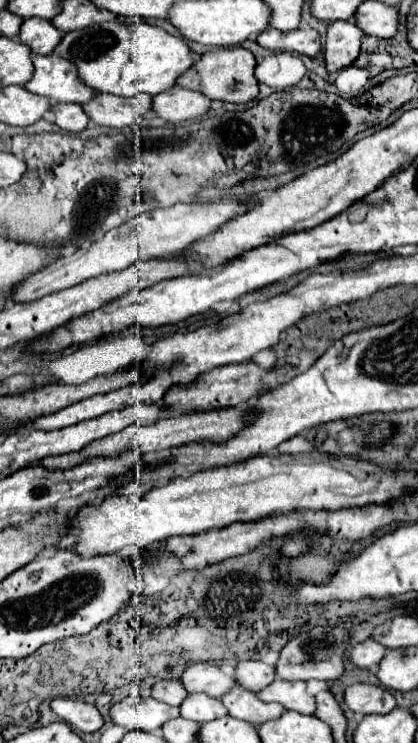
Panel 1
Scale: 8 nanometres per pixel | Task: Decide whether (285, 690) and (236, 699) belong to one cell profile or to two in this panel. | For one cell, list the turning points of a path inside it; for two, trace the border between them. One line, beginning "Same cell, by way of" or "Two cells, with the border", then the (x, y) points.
Two cells, with the border (258, 694), (259, 698), (262, 699), (262, 701), (281, 703), (281, 706), (284, 706), (287, 710)

